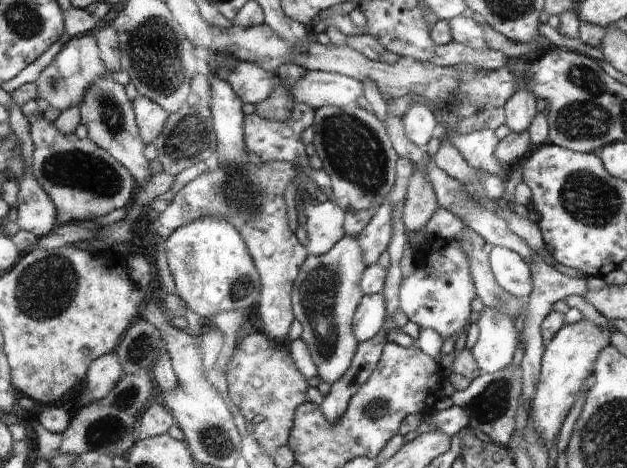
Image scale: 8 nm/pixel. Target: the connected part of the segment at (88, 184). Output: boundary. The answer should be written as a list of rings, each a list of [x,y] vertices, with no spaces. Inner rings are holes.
[[[37,100],[28,101],[21,106],[21,110],[28,120],[35,144],[32,175],[55,202],[59,212],[58,224],[76,223],[86,219],[86,215],[90,219],[102,217],[114,209],[128,207],[136,183],[125,166],[90,138],[78,141],[74,133],[60,133],[54,122],[45,119],[38,111]]]

